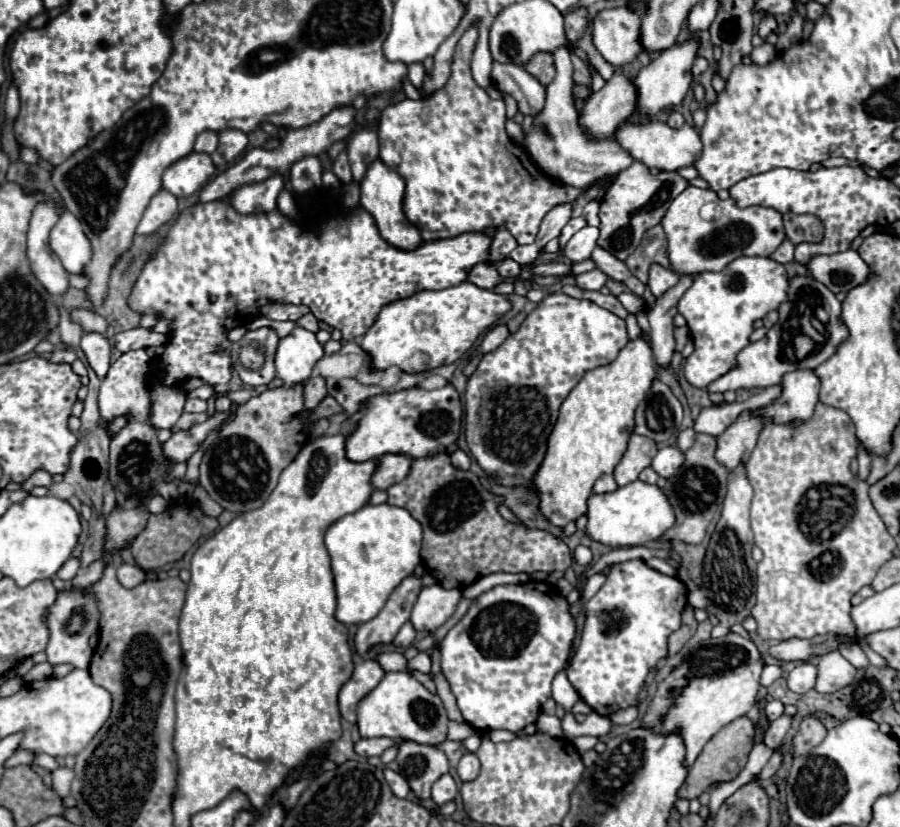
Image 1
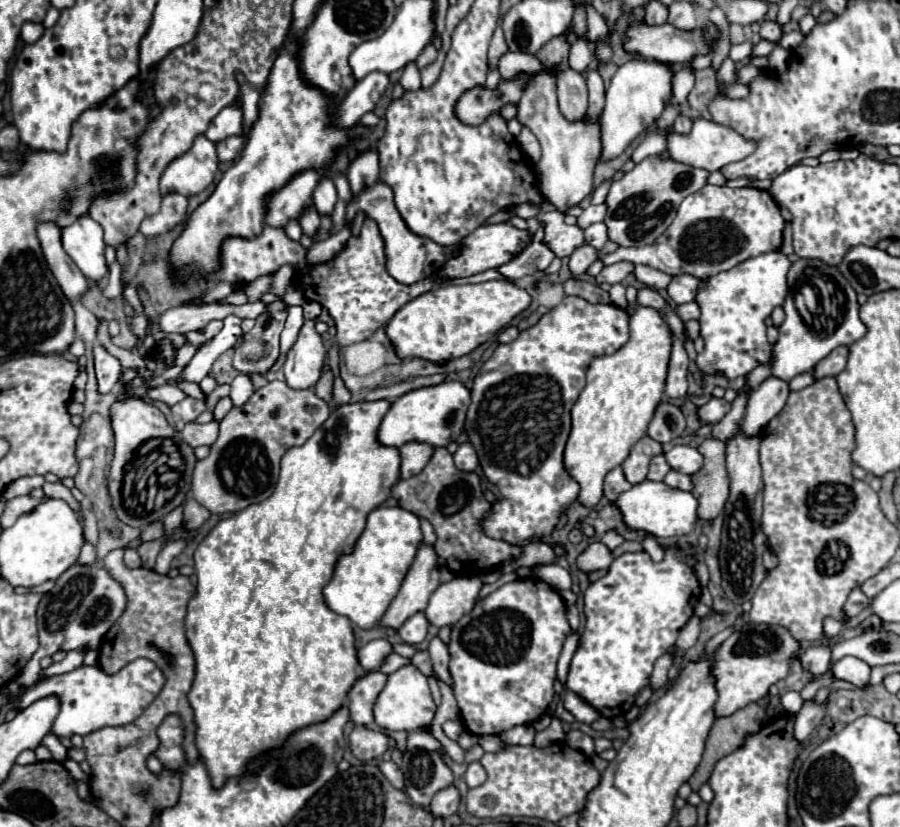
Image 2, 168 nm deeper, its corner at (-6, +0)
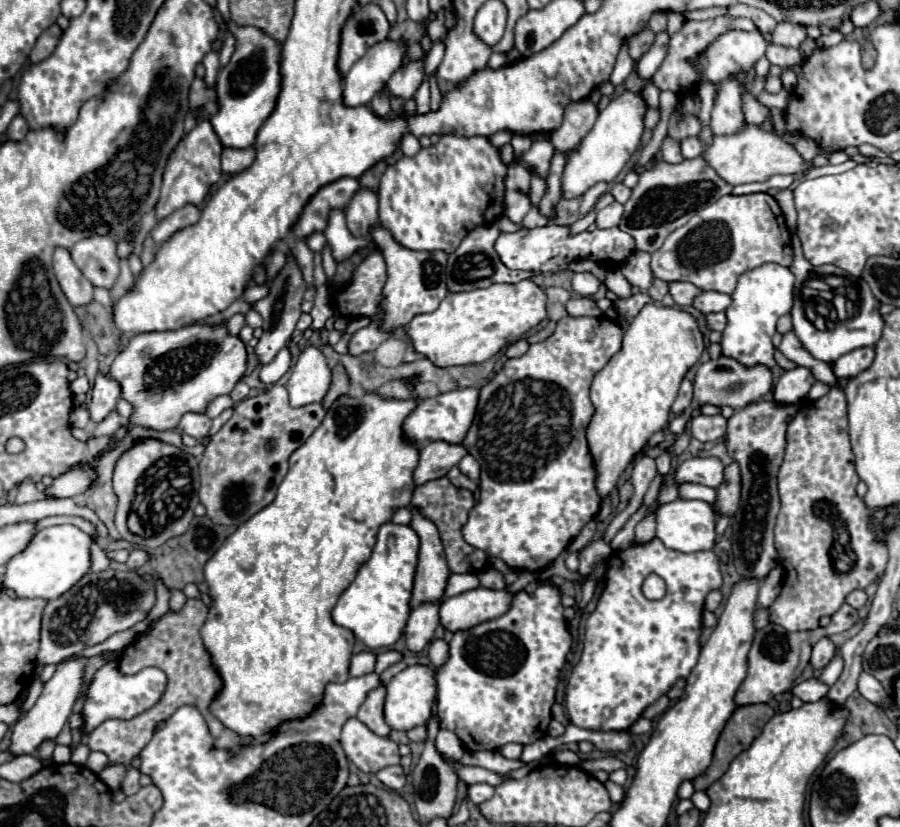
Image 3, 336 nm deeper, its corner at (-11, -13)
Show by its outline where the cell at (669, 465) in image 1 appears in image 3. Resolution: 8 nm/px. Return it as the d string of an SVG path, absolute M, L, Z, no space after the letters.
M690 458L680 464L674 474L676 482L696 482L710 488L722 484L724 464L718 458Z

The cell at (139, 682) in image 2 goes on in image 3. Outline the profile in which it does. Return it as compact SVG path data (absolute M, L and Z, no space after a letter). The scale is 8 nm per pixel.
M108 662L96 672L96 680L92 680L92 684L88 686L88 698L82 708L80 732L90 734L94 728L98 728L102 722L110 718L132 720L134 716L146 712L146 708L158 704L164 690L166 690L166 674L160 668L144 668L134 676L124 676L118 672L116 662Z

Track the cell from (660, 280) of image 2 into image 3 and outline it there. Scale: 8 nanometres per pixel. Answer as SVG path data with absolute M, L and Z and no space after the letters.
M670 282L668 284L668 292L670 292L670 296L674 298L674 302L678 306L690 306L692 298L696 294L700 294L700 288L696 288L690 282Z

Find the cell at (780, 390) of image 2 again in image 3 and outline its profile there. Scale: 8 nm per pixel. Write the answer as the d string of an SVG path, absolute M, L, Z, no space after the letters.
M798 366L794 370L788 370L780 376L780 380L774 384L774 402L776 404L784 404L784 406L790 406L790 404L798 404L806 398L810 386L814 384L814 376L810 374L808 368L804 366Z

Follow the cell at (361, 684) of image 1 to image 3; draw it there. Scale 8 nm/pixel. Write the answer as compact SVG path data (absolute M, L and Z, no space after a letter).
M380 686L368 694L364 704L358 710L358 720L366 724L374 734L378 736L388 736L390 728L384 722L384 698L386 698L386 688Z

